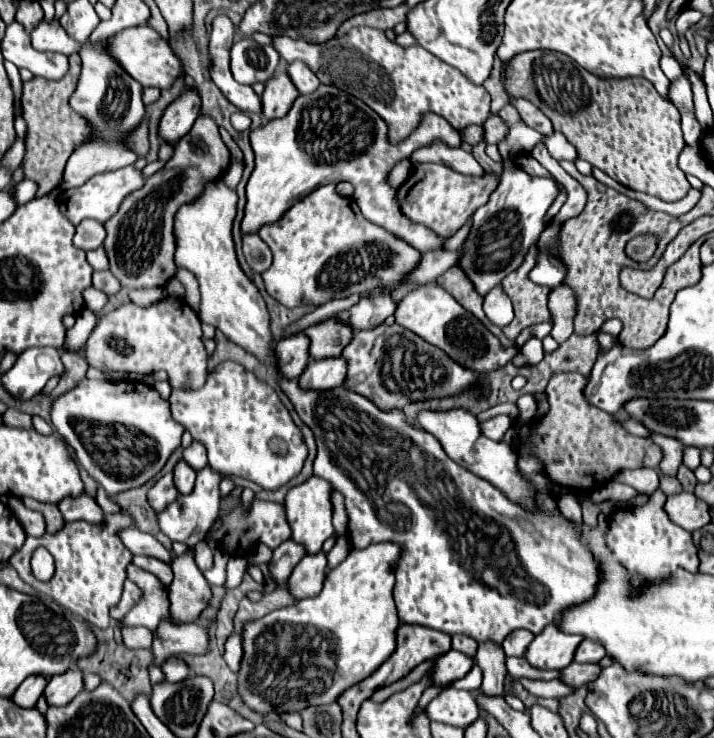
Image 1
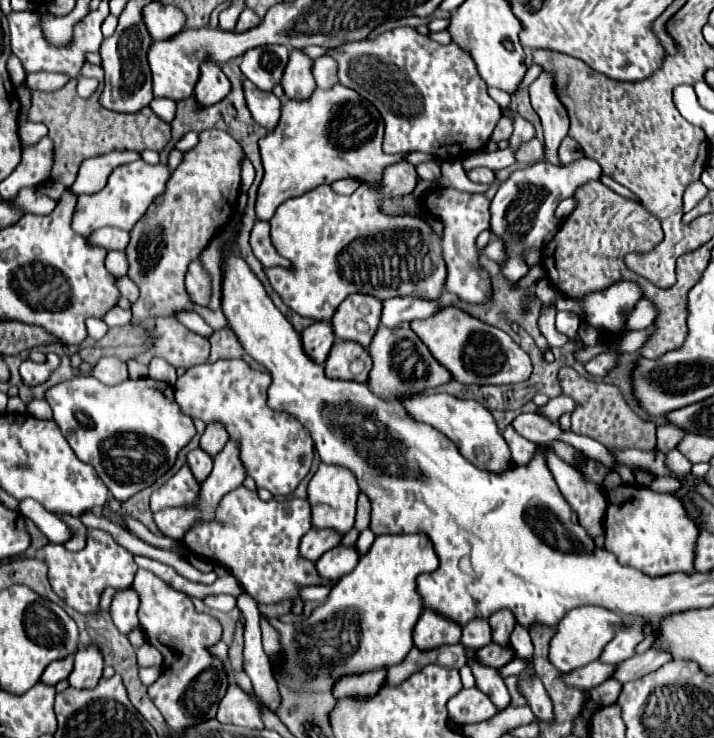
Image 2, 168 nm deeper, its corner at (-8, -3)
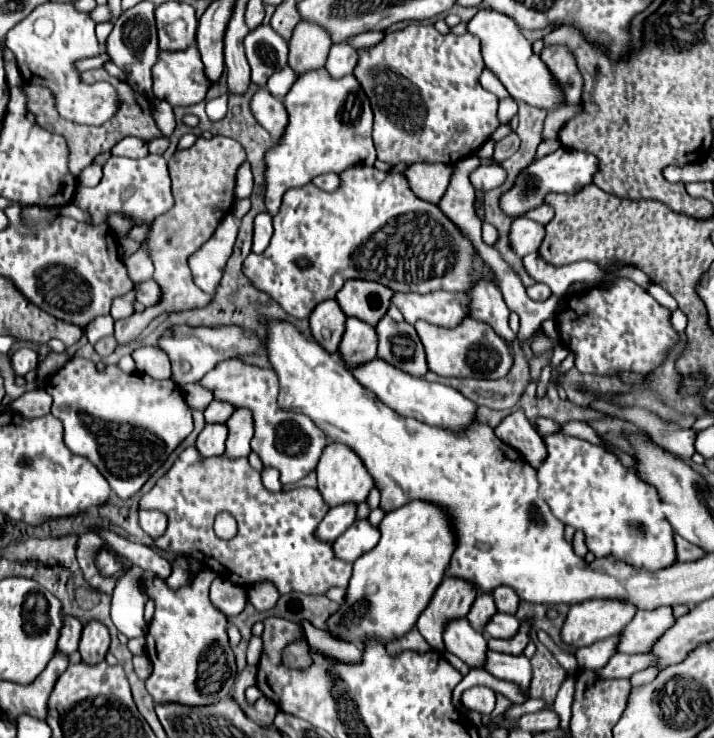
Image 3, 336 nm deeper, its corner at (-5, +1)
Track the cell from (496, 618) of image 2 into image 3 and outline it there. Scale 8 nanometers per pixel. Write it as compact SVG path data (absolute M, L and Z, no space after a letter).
M497 587L493 591L493 599L497 605L497 611L501 613L517 613L517 605L519 605L519 597L515 595L515 591L511 587Z

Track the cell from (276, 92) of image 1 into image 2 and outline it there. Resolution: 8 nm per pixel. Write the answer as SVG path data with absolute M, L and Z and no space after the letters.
M302 49L290 51L290 61L282 77L282 87L284 87L286 97L306 99L316 89L316 81L312 75L312 63L314 61Z

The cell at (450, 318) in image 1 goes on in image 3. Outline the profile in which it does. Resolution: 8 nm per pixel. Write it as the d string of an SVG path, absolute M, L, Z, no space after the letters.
M465 317L457 327L437 327L425 321L417 321L415 329L419 333L421 343L425 345L429 369L441 377L447 375L475 375L473 379L501 379L513 367L511 347L501 339L493 327L481 323L473 317Z

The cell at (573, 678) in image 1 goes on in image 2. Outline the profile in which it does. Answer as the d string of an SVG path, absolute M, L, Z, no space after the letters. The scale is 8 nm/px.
M652 647L650 651L642 655L634 655L632 659L626 659L624 663L620 663L614 679L618 679L620 683L628 683L660 669L664 663L670 663L670 661L672 661L672 653L666 647Z

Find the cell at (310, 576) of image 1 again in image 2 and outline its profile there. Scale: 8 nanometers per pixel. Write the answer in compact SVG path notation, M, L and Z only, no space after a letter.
M338 545L330 551L326 551L318 561L316 561L316 567L320 571L320 575L324 575L324 579L332 579L332 581L338 581L342 575L350 573L356 563L360 559L360 553L358 549L352 545L352 547L346 547L346 545Z

